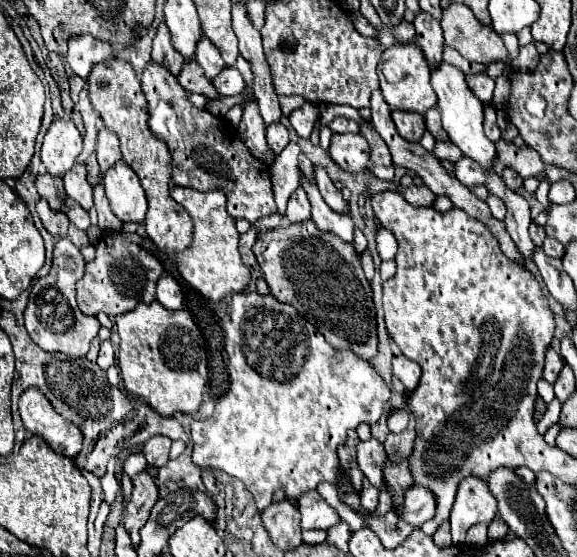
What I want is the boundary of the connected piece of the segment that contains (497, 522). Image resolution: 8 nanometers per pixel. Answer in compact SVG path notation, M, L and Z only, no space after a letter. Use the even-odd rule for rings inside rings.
M495 517L495 519L493 519L493 523L489 525L489 539L493 539L493 541L497 541L497 539L505 539L507 531L509 531L507 523L505 523L503 519Z

